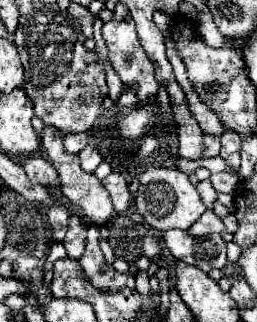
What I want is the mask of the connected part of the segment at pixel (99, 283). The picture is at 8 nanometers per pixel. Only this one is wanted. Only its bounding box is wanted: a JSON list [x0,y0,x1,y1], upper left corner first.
[80,227,136,293]

